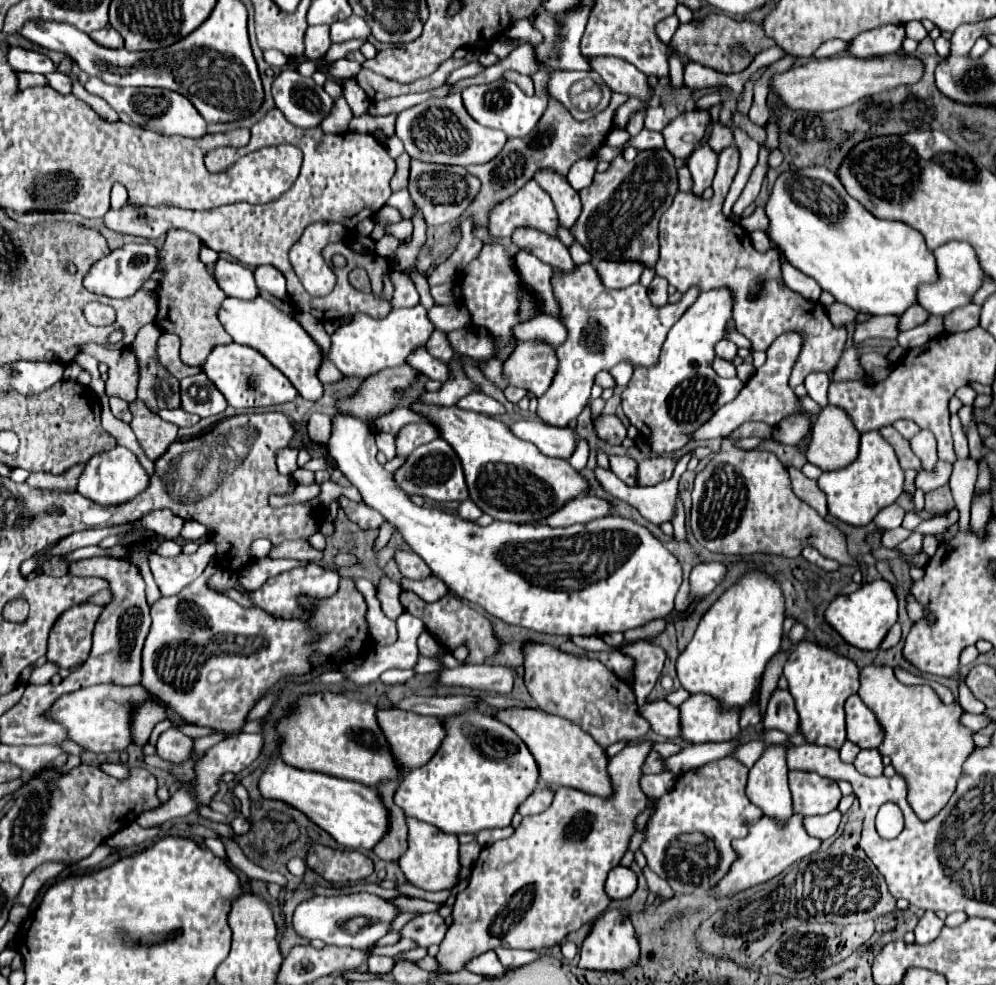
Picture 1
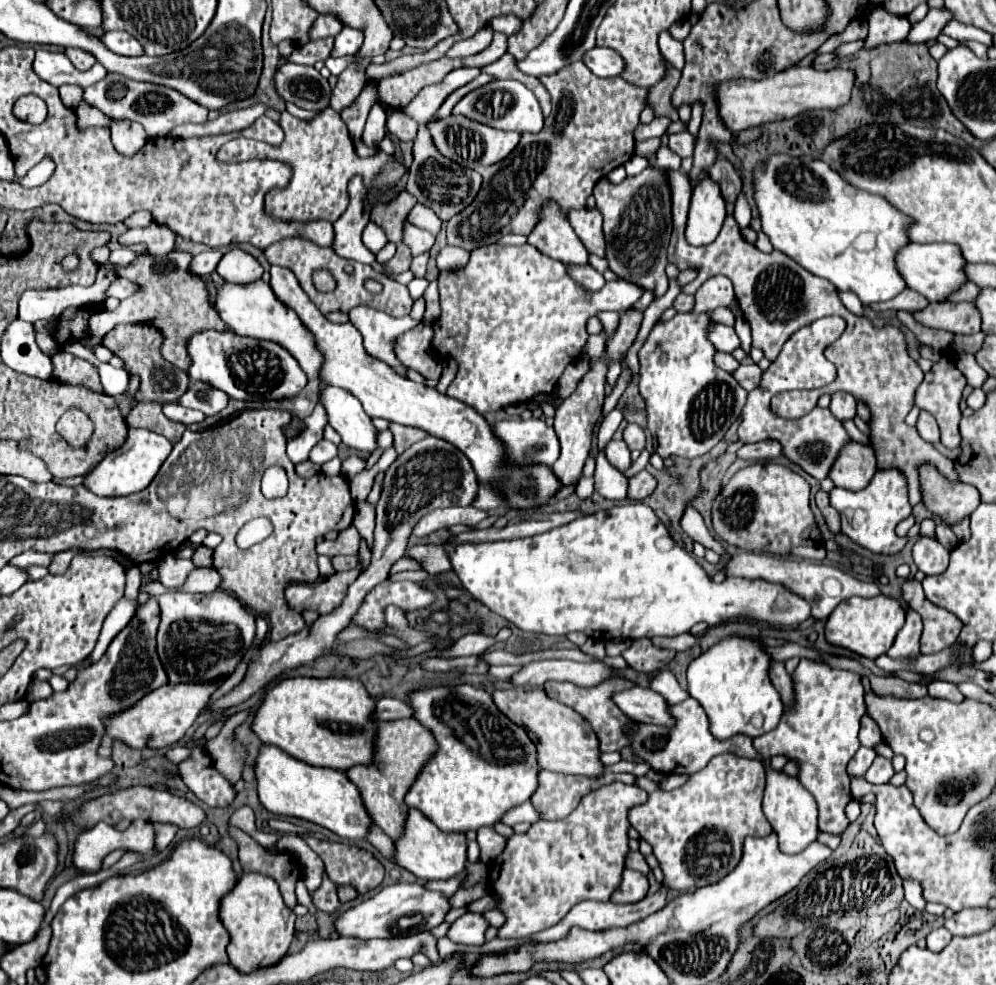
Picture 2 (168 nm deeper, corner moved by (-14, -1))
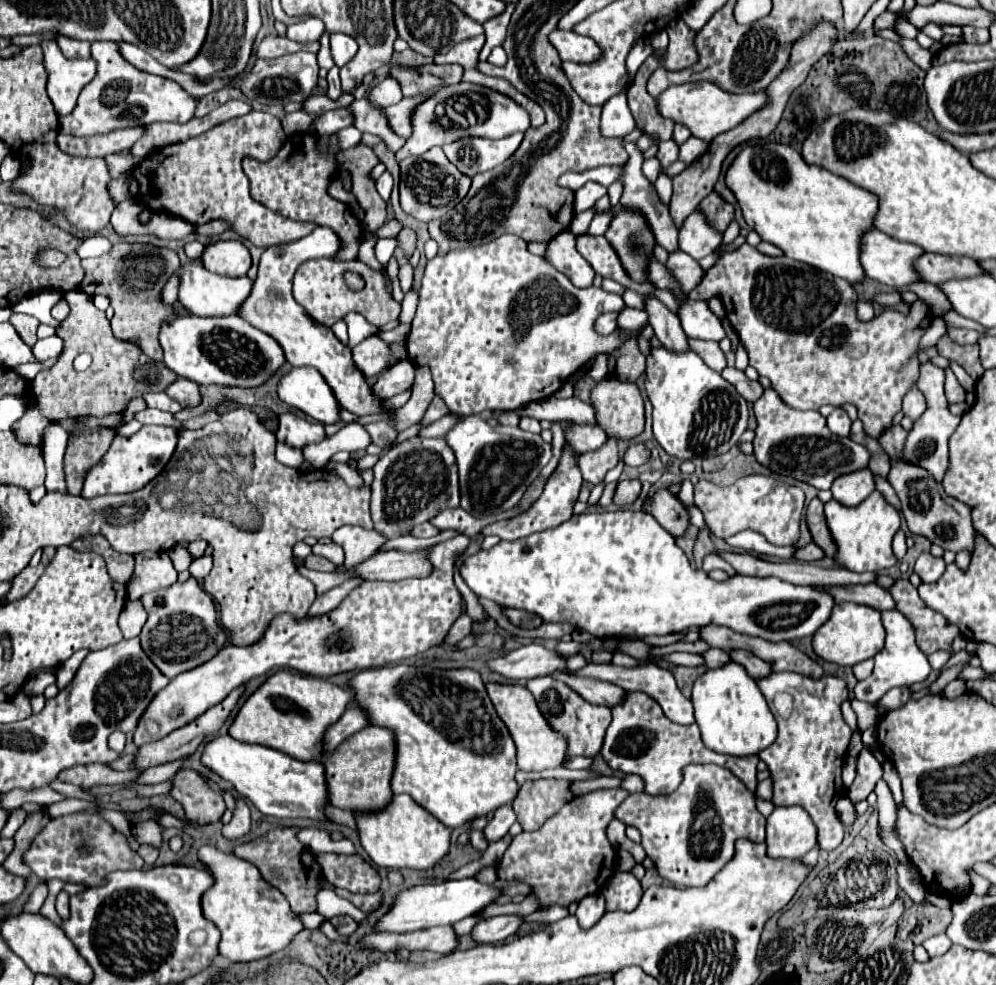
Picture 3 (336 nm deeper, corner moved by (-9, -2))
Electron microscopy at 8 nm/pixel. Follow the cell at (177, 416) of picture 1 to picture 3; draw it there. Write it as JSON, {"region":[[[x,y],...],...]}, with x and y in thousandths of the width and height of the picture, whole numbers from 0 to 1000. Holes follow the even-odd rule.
{"region":[[[150,399],[150,401],[144,401],[144,405],[146,405],[148,413],[156,413],[156,415],[162,415],[162,417],[170,417],[174,421],[184,415],[178,407],[170,405],[168,399]]]}

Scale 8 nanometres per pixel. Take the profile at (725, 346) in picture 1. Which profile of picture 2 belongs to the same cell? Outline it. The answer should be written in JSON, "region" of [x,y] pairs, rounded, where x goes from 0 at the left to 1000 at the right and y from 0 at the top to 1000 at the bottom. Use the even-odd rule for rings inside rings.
{"region":[[[717,329],[717,331],[713,331],[711,339],[713,339],[713,347],[719,351],[719,355],[737,357],[743,351],[743,345],[741,345],[739,337],[733,331]]]}

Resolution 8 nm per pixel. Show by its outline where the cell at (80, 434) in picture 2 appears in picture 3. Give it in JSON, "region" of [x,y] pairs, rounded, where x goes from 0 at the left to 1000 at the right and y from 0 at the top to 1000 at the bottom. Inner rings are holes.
{"region":[[[75,293],[65,297],[65,304],[71,312],[71,320],[57,334],[57,340],[65,346],[63,358],[53,373],[43,375],[31,387],[33,399],[37,401],[37,407],[41,409],[41,417],[45,417],[45,423],[57,427],[81,421],[101,423],[115,417],[123,417],[132,405],[152,397],[166,397],[178,385],[178,381],[170,377],[166,369],[150,364],[138,348],[115,344],[105,316],[99,316],[87,297]],[[83,356],[93,360],[93,369],[89,371],[89,375],[77,379],[73,375],[73,364]]]}

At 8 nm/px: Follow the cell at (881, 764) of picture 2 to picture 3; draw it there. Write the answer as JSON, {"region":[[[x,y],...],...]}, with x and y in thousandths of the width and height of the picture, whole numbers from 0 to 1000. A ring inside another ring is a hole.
{"region":[[[866,760],[862,764],[862,771],[860,771],[860,789],[858,789],[856,797],[850,801],[850,809],[856,815],[868,811],[879,801],[879,797],[885,789],[887,789],[885,775],[877,769],[874,762]]]}

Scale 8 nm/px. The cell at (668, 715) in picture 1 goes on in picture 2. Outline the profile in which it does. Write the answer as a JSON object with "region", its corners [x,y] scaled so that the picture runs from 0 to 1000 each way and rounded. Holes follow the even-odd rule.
{"region":[[[637,696],[614,707],[618,717],[637,733],[651,733],[661,737],[673,737],[673,723],[669,711],[653,698]]]}

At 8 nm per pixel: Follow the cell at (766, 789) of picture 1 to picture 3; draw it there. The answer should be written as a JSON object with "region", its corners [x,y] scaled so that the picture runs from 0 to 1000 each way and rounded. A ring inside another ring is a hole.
{"region":[[[778,819],[770,829],[772,870],[802,872],[820,858],[820,842],[806,819]]]}

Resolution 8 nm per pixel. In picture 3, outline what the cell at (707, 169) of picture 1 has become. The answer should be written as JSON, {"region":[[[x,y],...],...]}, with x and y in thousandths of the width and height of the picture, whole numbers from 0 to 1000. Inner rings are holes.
{"region":[[[698,212],[682,232],[682,253],[700,265],[708,259],[714,259],[724,247],[726,237],[712,228],[702,212]]]}

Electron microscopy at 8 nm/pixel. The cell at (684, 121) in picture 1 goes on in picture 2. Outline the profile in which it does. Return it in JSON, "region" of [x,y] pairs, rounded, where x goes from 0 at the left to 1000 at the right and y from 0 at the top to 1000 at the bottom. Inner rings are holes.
{"region":[[[687,132],[687,134],[675,136],[671,142],[673,142],[673,144],[671,144],[671,150],[677,152],[677,156],[681,156],[683,160],[691,160],[691,158],[695,158],[697,148],[699,148],[699,140],[697,140],[693,134]]]}

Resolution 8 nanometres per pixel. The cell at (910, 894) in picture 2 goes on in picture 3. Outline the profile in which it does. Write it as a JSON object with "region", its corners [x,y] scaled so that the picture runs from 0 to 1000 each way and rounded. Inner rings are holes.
{"region":[[[901,876],[901,888],[903,888],[903,901],[913,909],[917,917],[927,917],[929,915],[929,898],[917,890],[917,884],[911,876]]]}

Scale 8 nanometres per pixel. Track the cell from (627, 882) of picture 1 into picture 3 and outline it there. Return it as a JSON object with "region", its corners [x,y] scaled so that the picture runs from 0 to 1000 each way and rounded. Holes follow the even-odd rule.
{"region":[[[617,884],[603,907],[609,915],[609,925],[636,925],[646,909],[642,894],[630,884]]]}

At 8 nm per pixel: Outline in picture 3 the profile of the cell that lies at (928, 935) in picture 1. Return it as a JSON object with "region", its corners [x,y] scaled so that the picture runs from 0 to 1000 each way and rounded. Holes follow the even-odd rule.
{"region":[[[939,949],[939,951],[933,951],[931,955],[927,955],[927,961],[931,963],[931,968],[935,972],[941,972],[941,970],[947,970],[949,965],[953,965],[955,955],[951,953],[951,949]]]}

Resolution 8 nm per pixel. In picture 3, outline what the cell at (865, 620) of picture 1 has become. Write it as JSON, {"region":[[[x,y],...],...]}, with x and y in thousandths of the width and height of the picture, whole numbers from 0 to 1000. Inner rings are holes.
{"region":[[[840,612],[834,620],[834,626],[830,632],[822,637],[822,641],[816,645],[816,659],[822,667],[828,671],[840,673],[840,675],[858,675],[868,669],[874,669],[885,661],[889,653],[889,637],[885,630],[885,622],[870,614],[860,612]]]}

